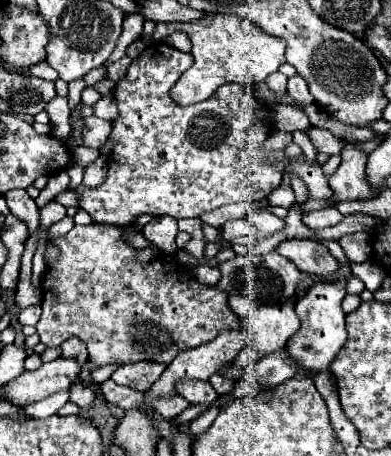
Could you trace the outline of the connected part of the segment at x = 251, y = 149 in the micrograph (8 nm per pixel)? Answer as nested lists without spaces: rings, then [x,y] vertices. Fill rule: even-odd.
[[[155,42],[155,44],[147,46],[147,48],[143,50],[143,54],[139,54],[139,56],[131,62],[125,78],[121,78],[121,80],[117,82],[115,92],[113,92],[113,98],[115,98],[115,102],[117,102],[119,114],[117,114],[117,118],[111,122],[111,124],[113,124],[113,130],[111,130],[109,140],[113,142],[113,150],[111,150],[111,156],[109,156],[107,180],[105,180],[99,188],[85,188],[83,184],[77,188],[77,194],[79,194],[79,198],[81,198],[81,208],[87,210],[95,222],[99,222],[99,224],[123,226],[123,224],[131,224],[139,214],[173,216],[173,218],[177,218],[177,220],[179,220],[179,218],[199,218],[201,214],[211,212],[211,210],[215,210],[215,208],[219,208],[219,206],[225,206],[225,204],[233,204],[233,202],[259,202],[259,200],[263,200],[265,196],[269,196],[269,194],[281,184],[283,172],[277,170],[277,166],[273,166],[273,162],[271,162],[271,160],[265,156],[265,152],[261,150],[261,146],[263,146],[263,142],[265,142],[265,138],[267,138],[269,128],[263,124],[263,118],[261,118],[261,114],[259,114],[259,110],[263,110],[263,106],[261,106],[261,102],[251,94],[251,88],[249,88],[249,86],[241,86],[241,84],[235,84],[235,82],[233,82],[233,84],[223,84],[223,86],[219,86],[217,92],[215,92],[211,98],[207,98],[205,102],[189,104],[189,106],[181,106],[181,104],[177,104],[177,102],[171,98],[169,90],[177,84],[179,76],[181,76],[187,68],[191,68],[191,64],[193,64],[193,54],[179,52],[177,48],[173,48],[173,46],[165,44],[165,42]]]

